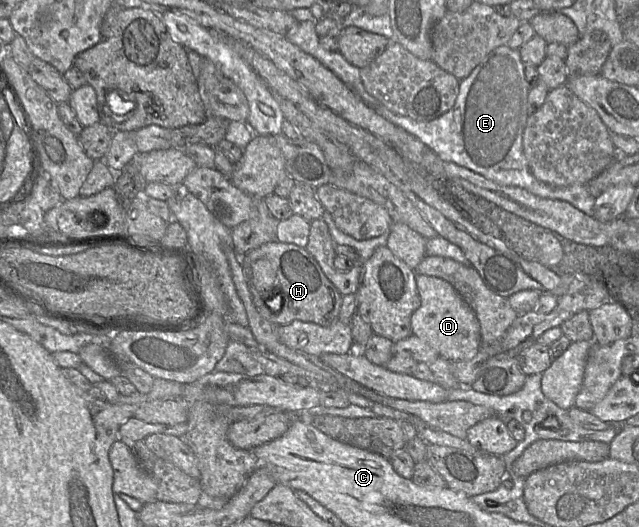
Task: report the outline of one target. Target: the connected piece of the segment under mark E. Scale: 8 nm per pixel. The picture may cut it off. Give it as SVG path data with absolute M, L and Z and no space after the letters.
M316 20L298 22L285 36L292 44L335 73L376 113L416 136L442 160L465 167L497 184L520 187L541 198L568 202L593 217L596 198L590 194L586 185L552 187L537 180L530 171L523 151L523 132L529 117L530 87L525 79L525 64L519 50L512 50L507 45L492 50L468 77L460 80L456 102L448 112L431 121L419 122L396 114L372 96L363 84L360 68L349 63L340 51L328 51L320 45L315 24Z

